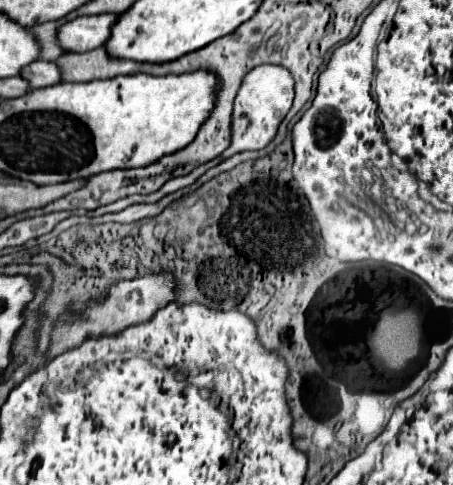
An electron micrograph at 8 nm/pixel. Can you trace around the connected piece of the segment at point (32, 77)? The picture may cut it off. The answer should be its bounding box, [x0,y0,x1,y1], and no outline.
[20,60,60,88]

